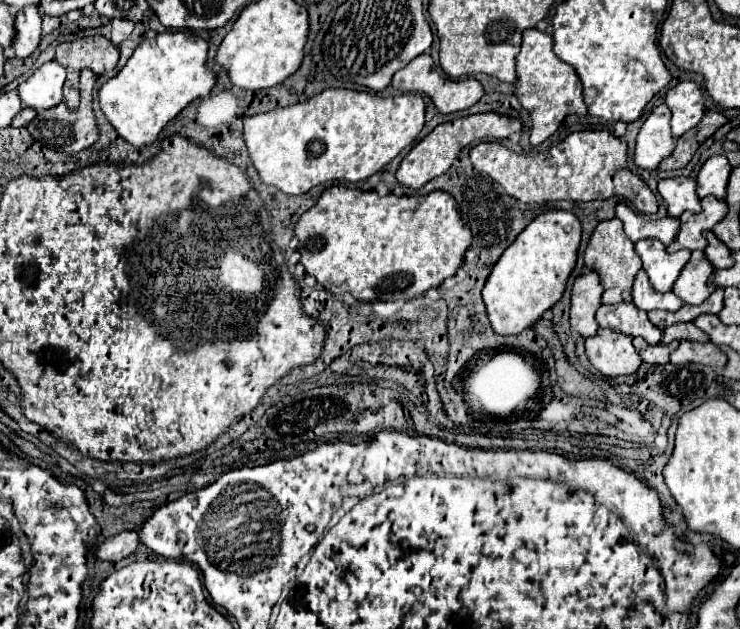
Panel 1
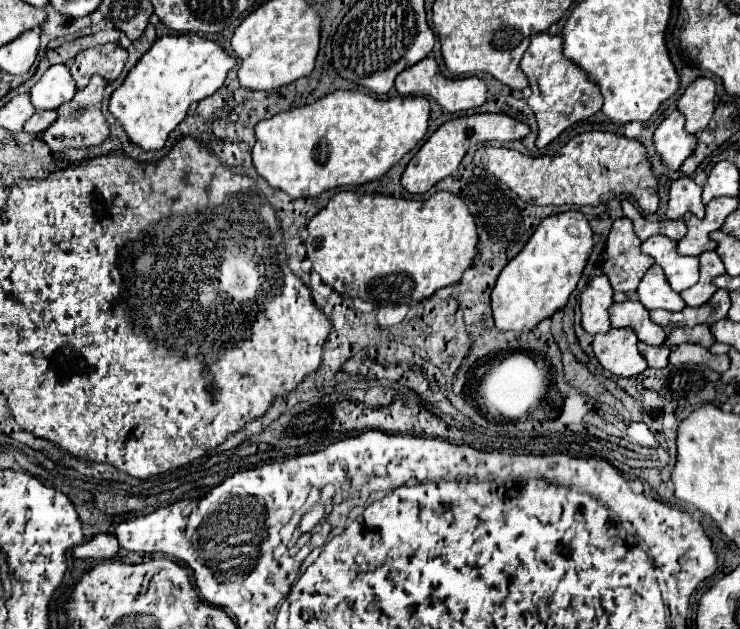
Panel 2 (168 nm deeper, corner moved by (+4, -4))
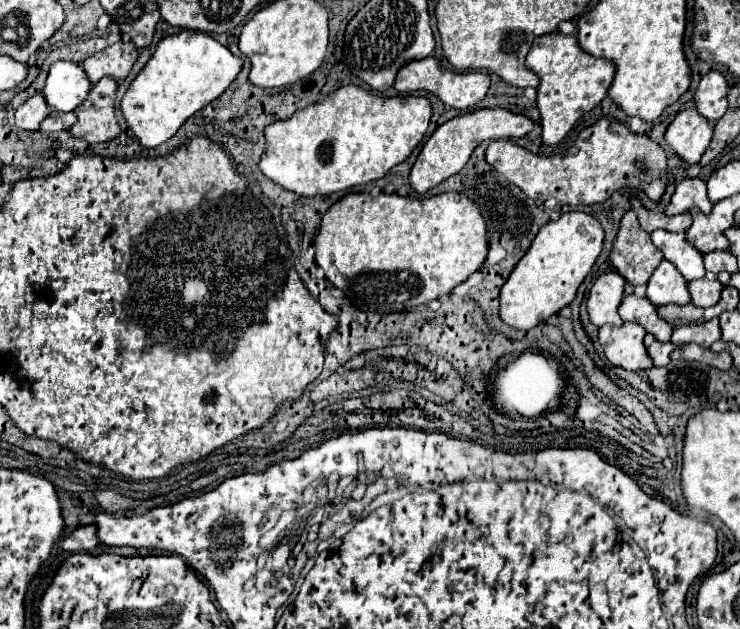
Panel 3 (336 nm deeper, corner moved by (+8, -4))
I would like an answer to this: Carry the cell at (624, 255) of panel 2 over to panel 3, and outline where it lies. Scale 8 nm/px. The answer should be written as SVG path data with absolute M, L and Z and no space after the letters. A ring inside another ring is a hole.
M633 210L621 218L611 250L611 268L619 272L631 286L645 284L657 264L663 260L661 252L649 240L649 234L639 228Z

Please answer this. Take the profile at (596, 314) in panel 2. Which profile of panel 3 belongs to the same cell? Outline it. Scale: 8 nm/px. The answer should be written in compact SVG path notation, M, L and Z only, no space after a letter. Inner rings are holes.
M605 272L601 274L587 298L587 314L591 324L601 328L603 324L621 326L623 320L617 316L617 306L623 298L625 280L617 272Z

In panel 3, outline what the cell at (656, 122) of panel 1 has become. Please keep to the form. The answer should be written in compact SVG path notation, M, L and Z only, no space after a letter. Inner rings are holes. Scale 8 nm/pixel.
M687 108L675 116L675 120L665 130L665 142L671 150L685 162L699 162L701 154L709 146L713 124L705 122L693 108Z

